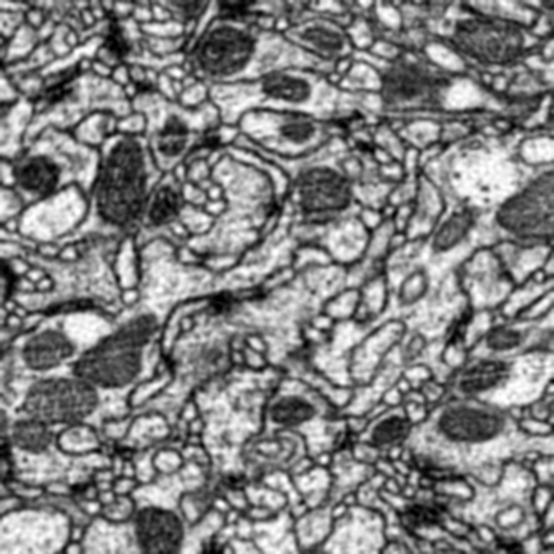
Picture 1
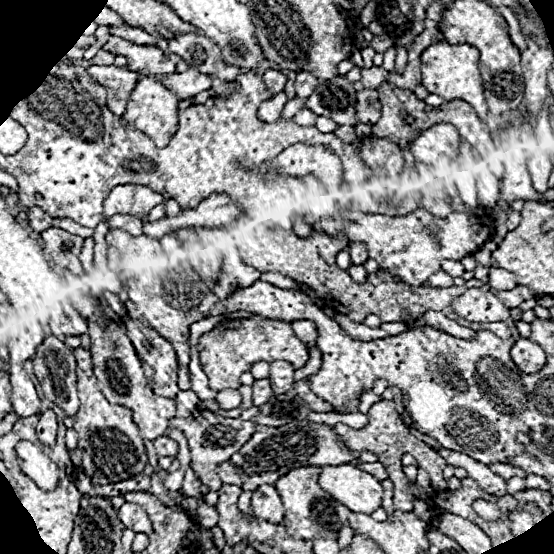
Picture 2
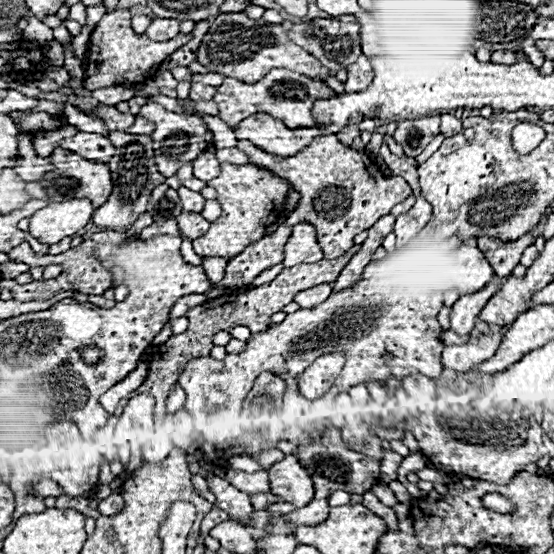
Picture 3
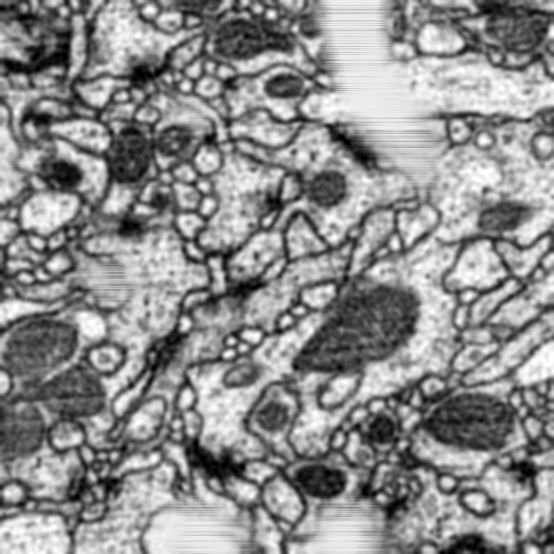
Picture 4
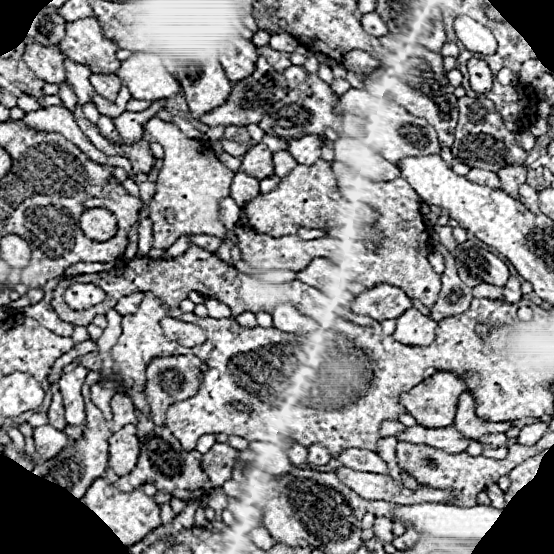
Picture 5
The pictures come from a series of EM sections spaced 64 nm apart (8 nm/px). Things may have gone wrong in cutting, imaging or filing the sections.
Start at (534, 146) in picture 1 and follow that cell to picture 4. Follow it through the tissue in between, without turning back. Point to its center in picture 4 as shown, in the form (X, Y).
(545, 145)

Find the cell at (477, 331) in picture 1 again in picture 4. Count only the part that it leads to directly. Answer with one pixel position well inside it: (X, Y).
(479, 311)

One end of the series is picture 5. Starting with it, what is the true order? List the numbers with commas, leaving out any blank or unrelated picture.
5, 4, 3, 2, 1

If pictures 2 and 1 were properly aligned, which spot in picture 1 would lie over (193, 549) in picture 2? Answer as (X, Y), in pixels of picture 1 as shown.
(108, 45)

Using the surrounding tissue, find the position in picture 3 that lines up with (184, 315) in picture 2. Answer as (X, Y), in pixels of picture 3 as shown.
(308, 190)

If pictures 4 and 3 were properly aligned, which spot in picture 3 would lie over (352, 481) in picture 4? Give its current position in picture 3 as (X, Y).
(362, 468)

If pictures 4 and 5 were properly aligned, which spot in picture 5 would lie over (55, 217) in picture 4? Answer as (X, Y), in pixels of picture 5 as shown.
(154, 87)

